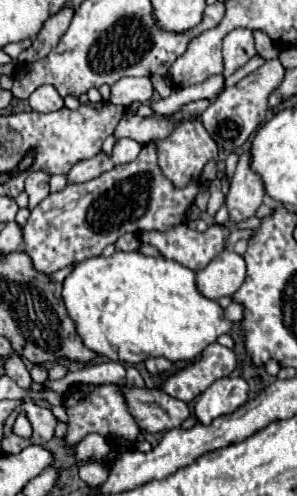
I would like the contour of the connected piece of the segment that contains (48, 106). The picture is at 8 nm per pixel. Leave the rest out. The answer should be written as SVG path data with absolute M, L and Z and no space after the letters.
M42 86L38 88L30 98L28 98L30 106L34 112L56 112L56 110L62 110L64 108L64 100L60 98L60 94L56 92L54 86Z

